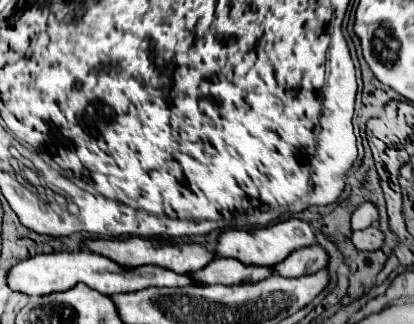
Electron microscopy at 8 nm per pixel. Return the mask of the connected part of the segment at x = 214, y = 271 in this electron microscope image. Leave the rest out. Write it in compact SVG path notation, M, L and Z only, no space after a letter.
M215 258L211 260L211 264L207 264L207 268L201 268L199 272L189 272L187 276L191 276L195 280L195 284L241 284L241 282L259 282L265 280L273 274L271 268L263 268L263 266L245 266L239 260L231 260L231 258Z

